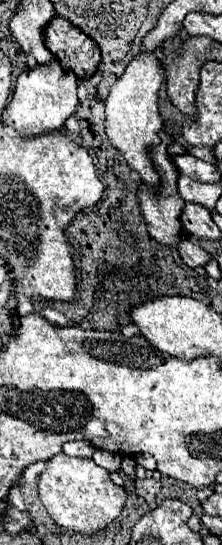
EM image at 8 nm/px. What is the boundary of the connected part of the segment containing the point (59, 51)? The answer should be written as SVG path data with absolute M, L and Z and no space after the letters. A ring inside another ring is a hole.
M53 18L45 26L45 46L67 70L71 68L81 78L91 78L101 62L99 46L65 18Z

